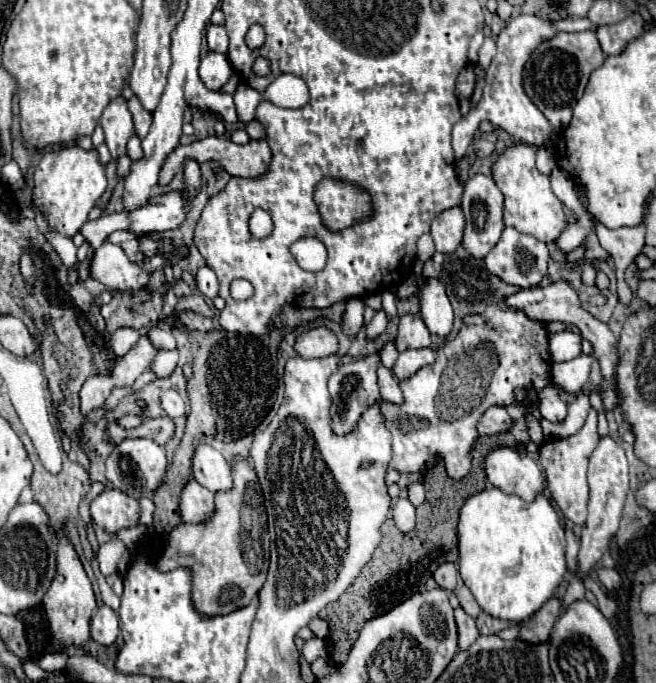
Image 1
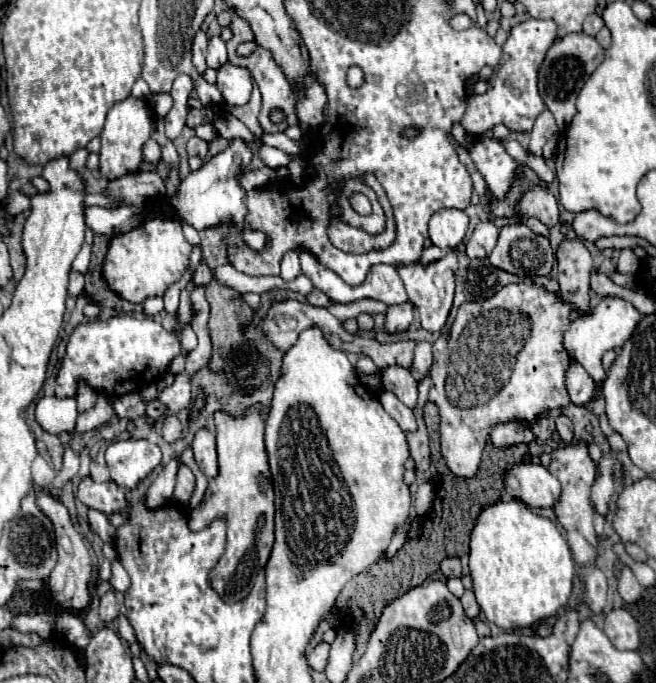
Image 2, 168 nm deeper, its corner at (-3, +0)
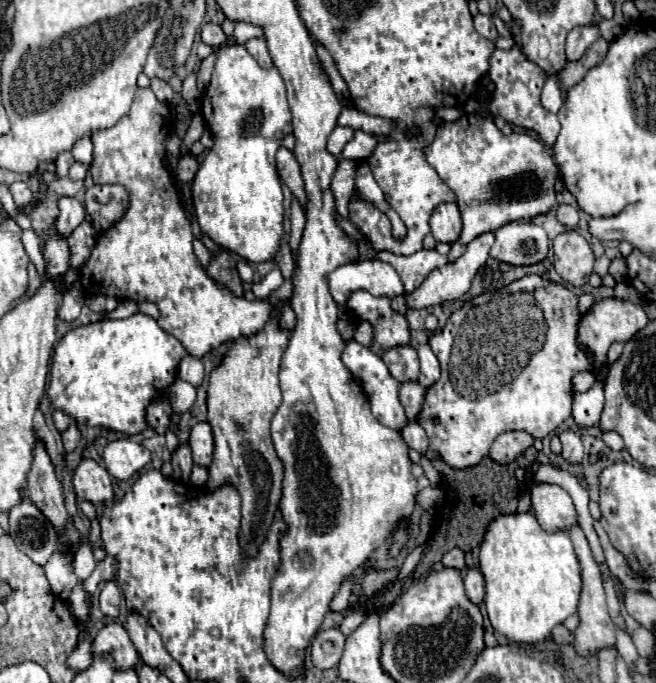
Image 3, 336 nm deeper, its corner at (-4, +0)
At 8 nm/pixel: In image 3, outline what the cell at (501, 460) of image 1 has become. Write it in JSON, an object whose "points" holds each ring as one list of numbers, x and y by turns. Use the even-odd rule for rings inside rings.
{"points":[[532,485,532,511,544,531,566,531,578,523,570,495,558,485]]}

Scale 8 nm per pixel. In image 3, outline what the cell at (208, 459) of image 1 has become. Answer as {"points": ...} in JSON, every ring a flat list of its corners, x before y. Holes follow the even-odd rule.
{"points":[[206,421,196,423,190,431,190,449,192,449,192,459,196,465,208,467,212,463,212,455,214,455,214,437,212,437,212,429]]}

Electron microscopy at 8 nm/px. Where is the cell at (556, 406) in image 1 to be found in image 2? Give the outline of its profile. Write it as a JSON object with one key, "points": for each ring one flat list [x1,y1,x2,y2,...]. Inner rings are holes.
{"points":[[557,415,557,419,555,419,555,425,557,425,557,433,559,433,559,437,563,439,563,441,571,441,573,439,573,423,571,423,571,419,567,417,567,415]]}

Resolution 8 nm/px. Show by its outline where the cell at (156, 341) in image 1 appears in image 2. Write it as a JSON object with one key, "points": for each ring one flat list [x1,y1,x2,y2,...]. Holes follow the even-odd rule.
{"points":[[143,313,116,316,105,323,83,323,75,327,67,341,67,353,57,375,55,395,75,397,77,381,85,379,95,391,119,397,155,383,167,371,169,361,179,354,179,339]]}

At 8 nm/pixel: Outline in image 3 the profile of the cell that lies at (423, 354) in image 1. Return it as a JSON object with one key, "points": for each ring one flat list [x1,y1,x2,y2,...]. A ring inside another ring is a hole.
{"points":[[428,343,418,347,418,359,420,359,420,379,418,379,418,383,424,389,428,389,430,385,434,385,440,379,440,363,438,363,438,359,432,353]]}

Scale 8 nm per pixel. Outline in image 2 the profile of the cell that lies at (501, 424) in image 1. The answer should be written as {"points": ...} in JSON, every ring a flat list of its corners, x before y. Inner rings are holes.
{"points":[[507,421,497,423,491,431,491,441,497,447,509,447,517,443,527,443,527,427,523,427,519,421]]}

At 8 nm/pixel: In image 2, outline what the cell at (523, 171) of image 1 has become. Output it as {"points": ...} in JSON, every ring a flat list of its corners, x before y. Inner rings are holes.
{"points":[[533,185,515,203,515,217,537,217,543,225,559,225,559,203,549,187]]}

